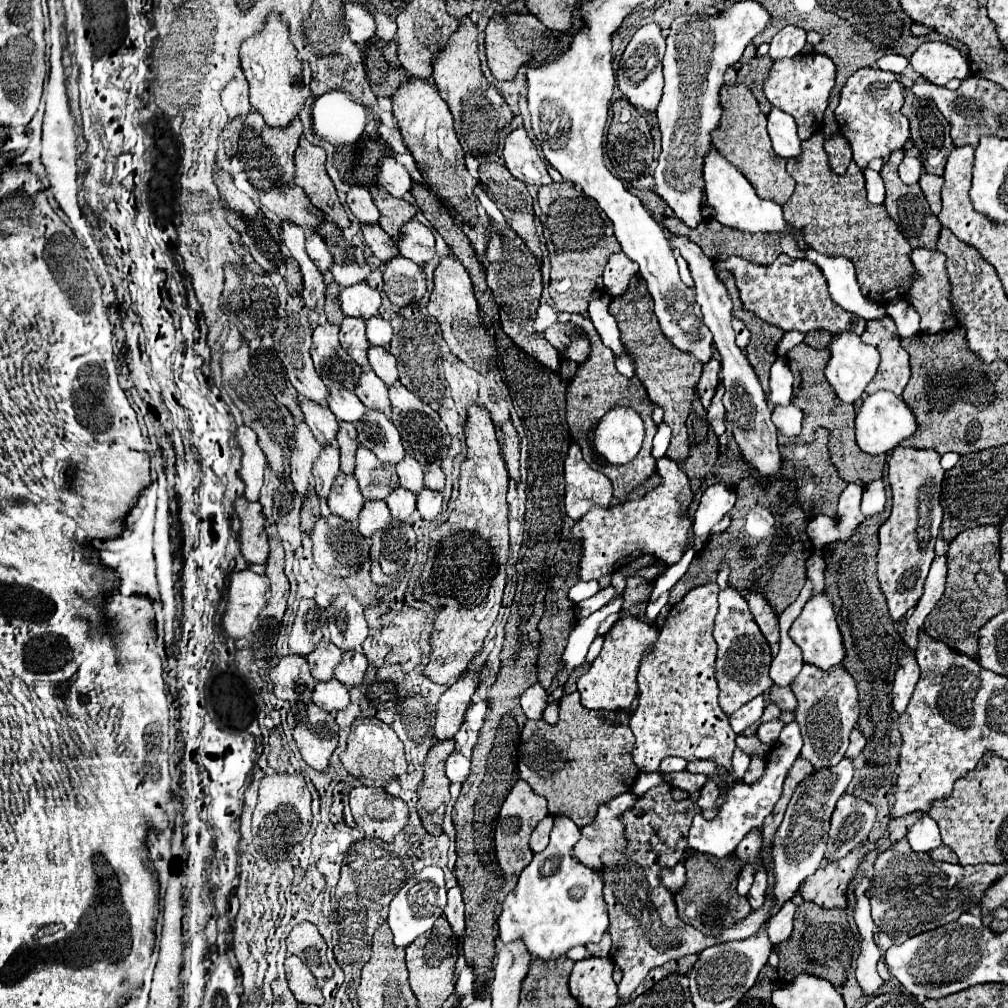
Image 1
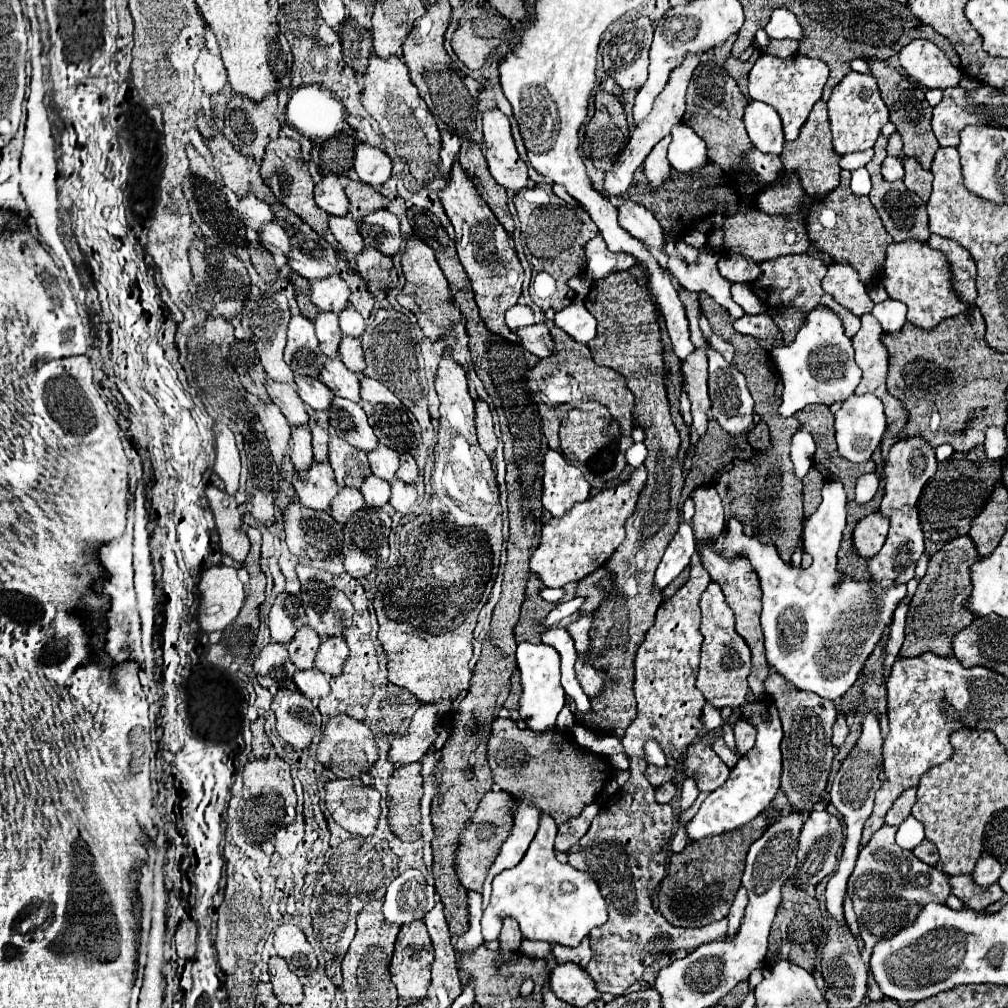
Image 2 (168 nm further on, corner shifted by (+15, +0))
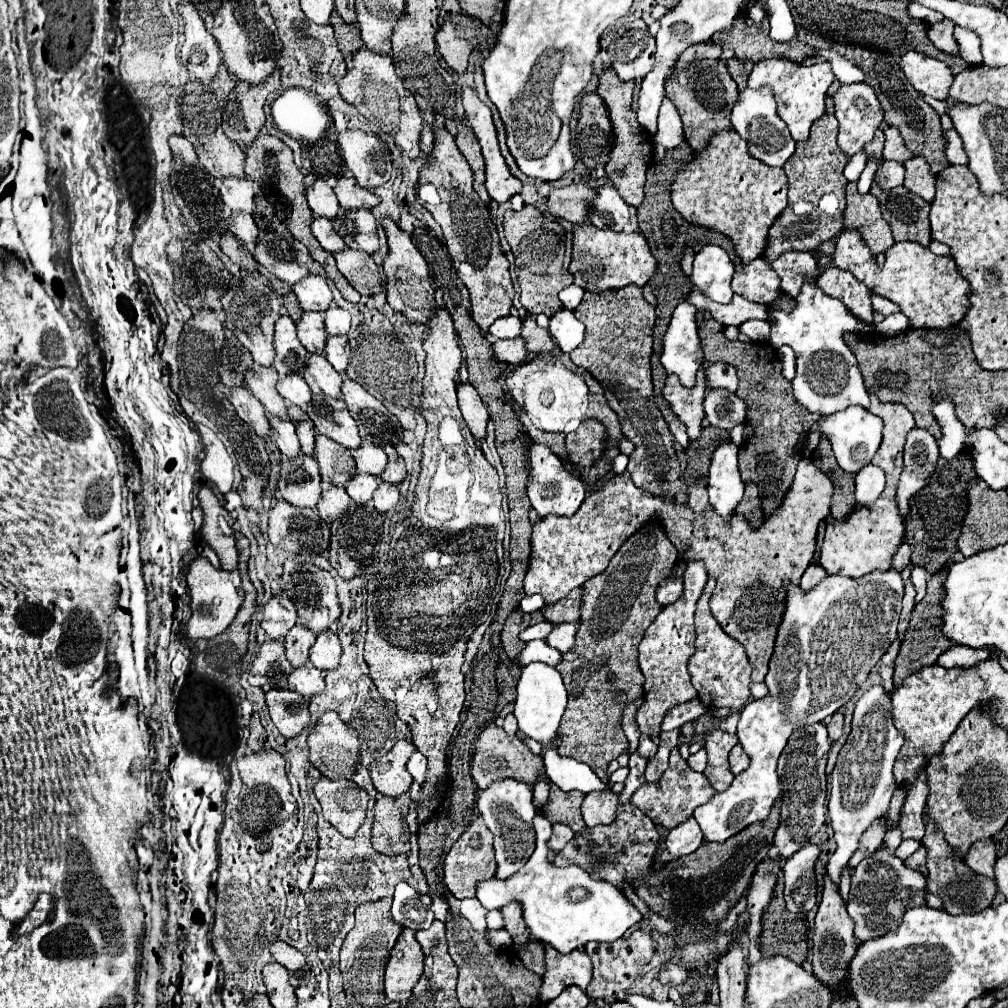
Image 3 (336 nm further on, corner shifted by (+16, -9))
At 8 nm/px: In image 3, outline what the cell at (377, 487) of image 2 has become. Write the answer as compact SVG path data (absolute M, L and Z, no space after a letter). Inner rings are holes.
M356 474L346 484L346 492L354 502L366 504L366 502L370 502L372 492L376 490L376 484L378 484L378 480L372 474Z

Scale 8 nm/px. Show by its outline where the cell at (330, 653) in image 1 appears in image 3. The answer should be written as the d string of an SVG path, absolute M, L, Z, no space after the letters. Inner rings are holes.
M294 626L286 638L284 638L284 644L286 644L286 658L288 662L296 668L296 666L304 666L308 662L308 650L312 646L312 642L316 640L314 632L304 628L304 626Z

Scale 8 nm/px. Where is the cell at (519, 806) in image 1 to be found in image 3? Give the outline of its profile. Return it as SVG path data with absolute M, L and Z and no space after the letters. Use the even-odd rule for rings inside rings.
M478 816L466 832L454 842L450 852L444 858L444 884L452 892L454 898L472 898L476 894L476 882L490 878L496 874L496 860L494 860L494 848L492 848L492 832L484 826L482 818Z

